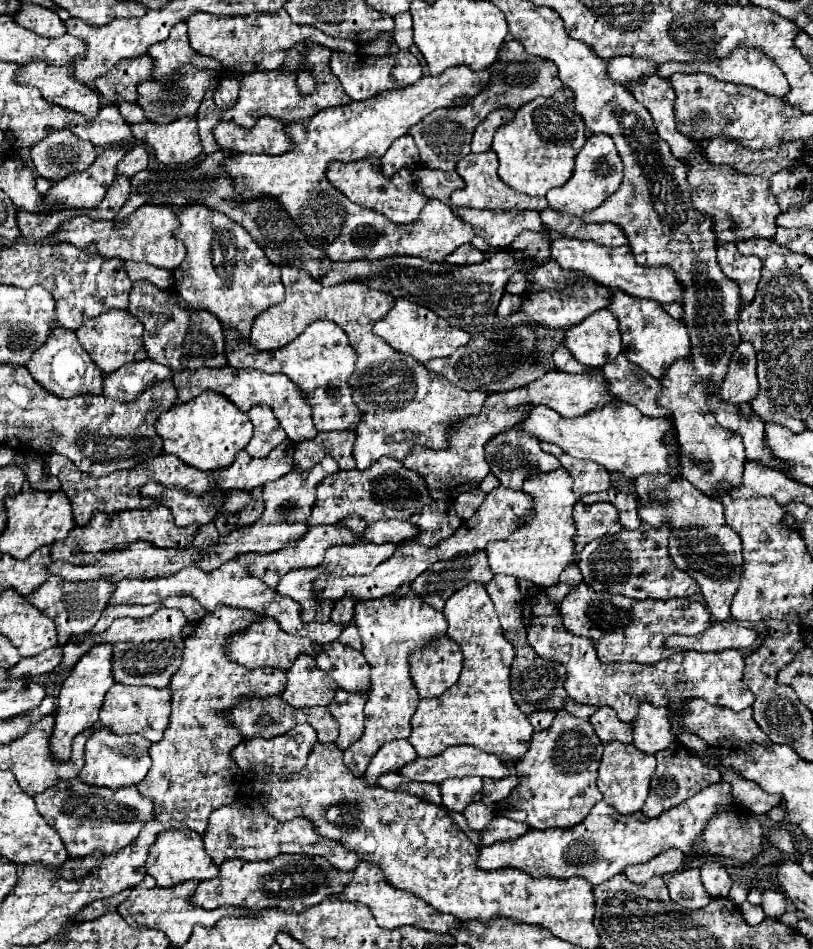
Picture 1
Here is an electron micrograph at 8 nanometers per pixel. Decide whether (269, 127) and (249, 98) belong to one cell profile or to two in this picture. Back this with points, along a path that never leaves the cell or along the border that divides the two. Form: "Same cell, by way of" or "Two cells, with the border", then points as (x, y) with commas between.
Two cells, with the border (219, 124), (221, 121), (230, 121), (238, 126), (242, 126), (242, 128), (250, 129), (264, 116), (271, 116), (285, 123)

